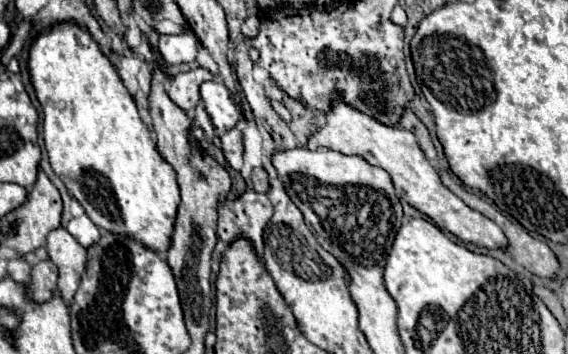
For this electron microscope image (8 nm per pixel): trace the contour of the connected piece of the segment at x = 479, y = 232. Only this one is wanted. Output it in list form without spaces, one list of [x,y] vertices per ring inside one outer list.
[[[339,90],[333,94],[333,102],[329,110],[323,112],[323,116],[325,116],[325,126],[317,128],[307,140],[309,150],[317,150],[323,146],[343,154],[361,154],[369,164],[383,168],[393,178],[393,186],[397,190],[399,200],[405,200],[409,206],[429,216],[441,230],[449,230],[457,238],[465,242],[475,242],[485,248],[507,246],[507,238],[495,222],[471,210],[459,196],[455,196],[449,188],[441,184],[437,170],[429,164],[423,150],[417,146],[415,136],[409,130],[401,126],[385,126],[377,122],[373,116],[363,114],[361,110],[349,106]]]

